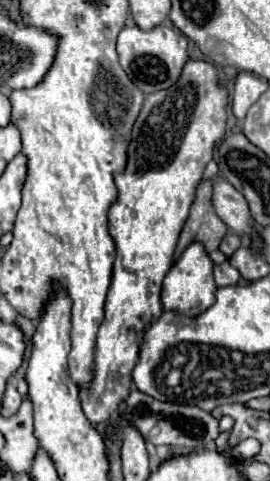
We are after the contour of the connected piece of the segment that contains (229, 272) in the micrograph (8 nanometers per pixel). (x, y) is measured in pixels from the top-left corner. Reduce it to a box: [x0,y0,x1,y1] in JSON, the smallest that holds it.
[214,261,240,287]

